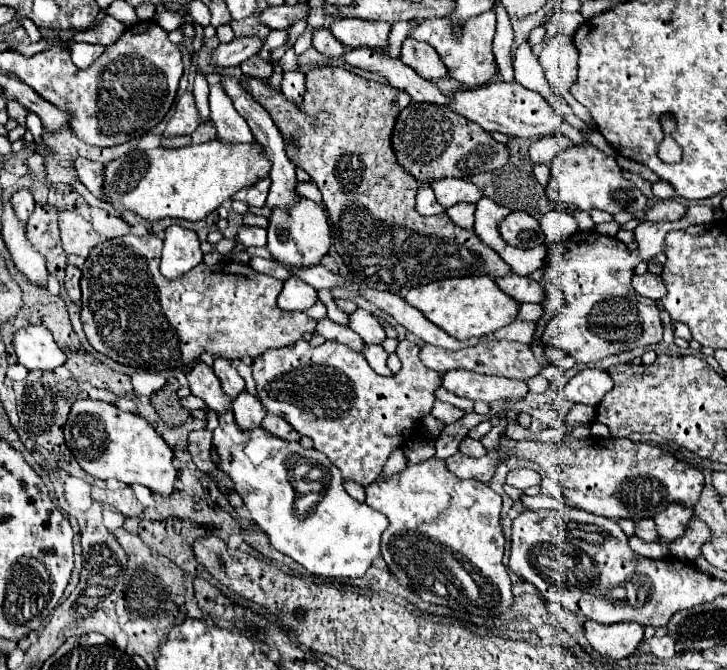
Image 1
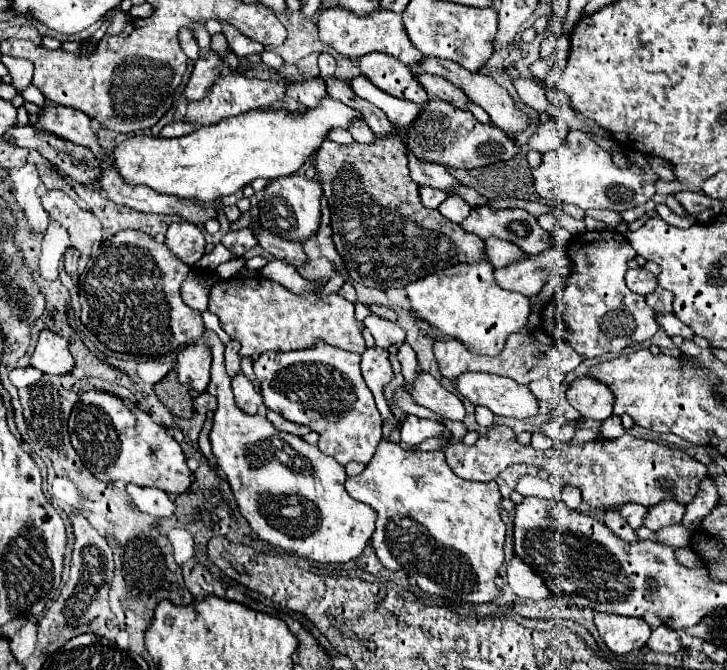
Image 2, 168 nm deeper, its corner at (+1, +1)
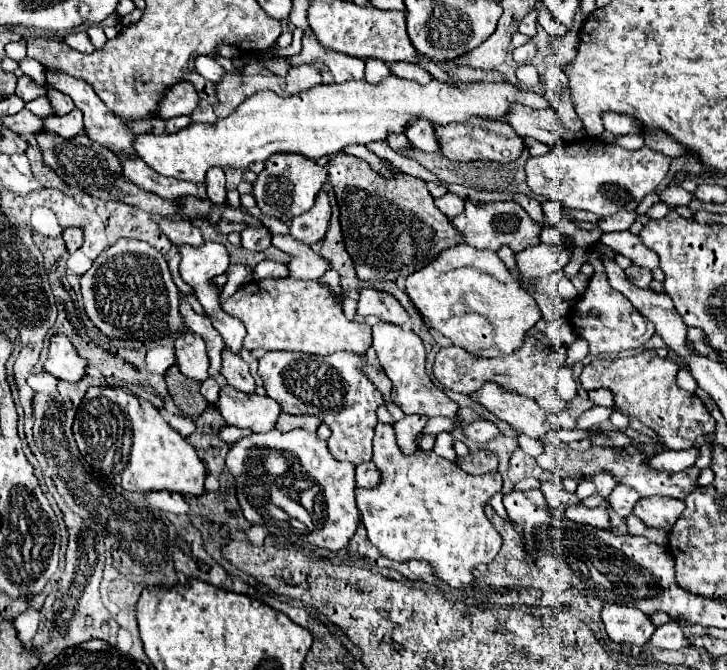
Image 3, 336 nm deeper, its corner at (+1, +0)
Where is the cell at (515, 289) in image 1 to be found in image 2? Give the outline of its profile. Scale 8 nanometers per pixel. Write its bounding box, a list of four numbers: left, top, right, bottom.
[495,245,567,297]

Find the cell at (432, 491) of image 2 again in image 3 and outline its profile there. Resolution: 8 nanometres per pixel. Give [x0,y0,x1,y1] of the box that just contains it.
[357,422,501,588]

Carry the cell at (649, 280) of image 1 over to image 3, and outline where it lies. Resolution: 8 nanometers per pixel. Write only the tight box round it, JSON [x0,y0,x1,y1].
[625,264,653,288]

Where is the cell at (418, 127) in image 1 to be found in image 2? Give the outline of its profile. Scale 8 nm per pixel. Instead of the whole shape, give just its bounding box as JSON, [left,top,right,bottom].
[405,101,519,169]

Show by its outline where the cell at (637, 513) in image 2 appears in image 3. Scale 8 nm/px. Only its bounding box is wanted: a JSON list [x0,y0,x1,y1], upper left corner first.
[607,484,639,518]

